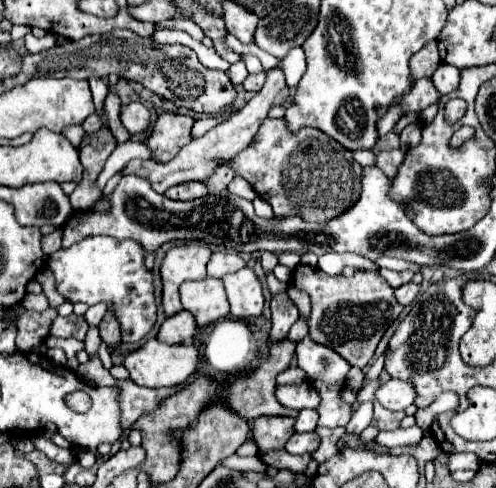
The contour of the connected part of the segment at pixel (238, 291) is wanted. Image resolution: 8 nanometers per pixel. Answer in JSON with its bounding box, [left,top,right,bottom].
[223,268,263,320]

